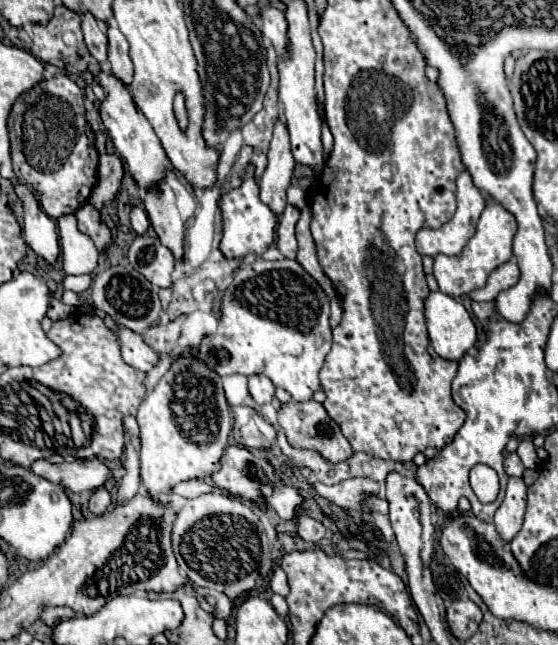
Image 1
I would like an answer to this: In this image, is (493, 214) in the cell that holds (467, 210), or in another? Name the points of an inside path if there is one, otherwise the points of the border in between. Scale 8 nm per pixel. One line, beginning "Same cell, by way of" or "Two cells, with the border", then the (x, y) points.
Two cells, with the border (434, 257), (439, 254), (452, 257), (460, 256), (467, 242), (473, 237), (477, 222), (488, 202)

